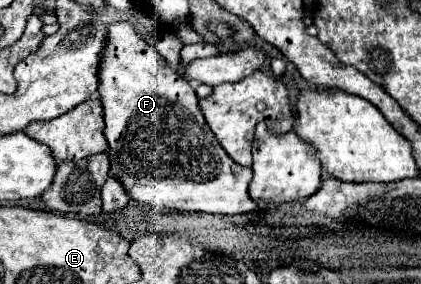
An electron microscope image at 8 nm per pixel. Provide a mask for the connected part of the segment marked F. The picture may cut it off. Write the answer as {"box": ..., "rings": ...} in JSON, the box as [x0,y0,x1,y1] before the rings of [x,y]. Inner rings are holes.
{"box":[98,23,270,215],"rings":[[[130,23],[110,25],[108,47],[98,75],[112,175],[122,181],[132,199],[162,210],[220,215],[270,207],[248,195],[252,169],[238,165],[222,149],[198,107],[198,97],[190,83],[168,67],[160,53],[140,39]]]}

